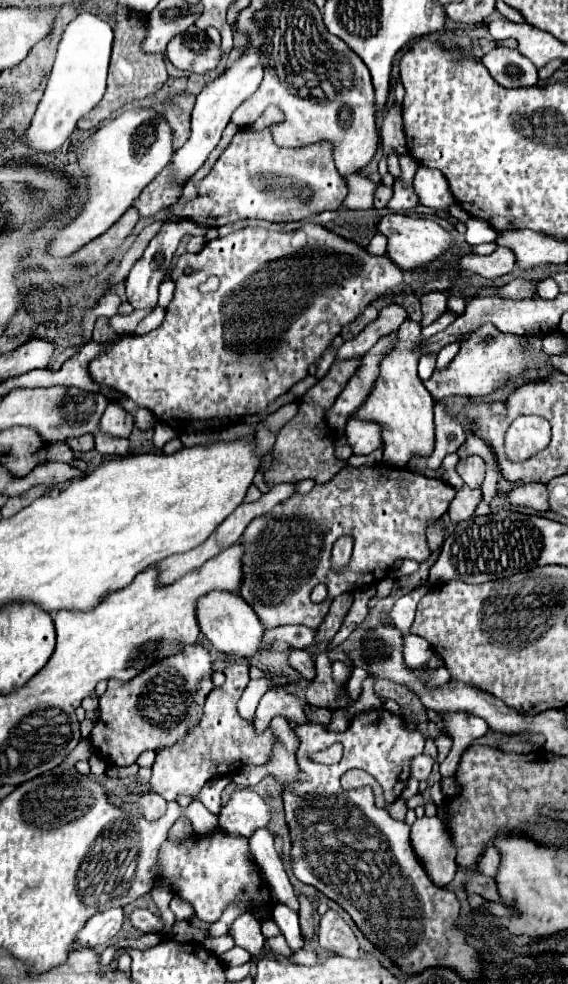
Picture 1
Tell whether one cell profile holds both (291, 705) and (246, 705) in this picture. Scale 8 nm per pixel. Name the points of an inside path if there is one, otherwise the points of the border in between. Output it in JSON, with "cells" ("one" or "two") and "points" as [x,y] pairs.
{"cells":"two","points":[[253,723],[262,696],[268,690],[276,689],[286,684]]}

